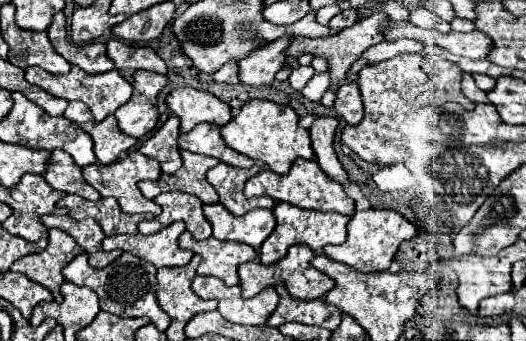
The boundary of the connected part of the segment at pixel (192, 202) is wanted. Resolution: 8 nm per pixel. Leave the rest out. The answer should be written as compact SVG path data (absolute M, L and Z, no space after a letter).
M163 192L155 198L155 202L163 208L163 212L153 220L139 222L141 234L153 234L177 220L183 220L195 240L205 240L211 236L211 224L203 216L203 202L197 196L187 192Z

